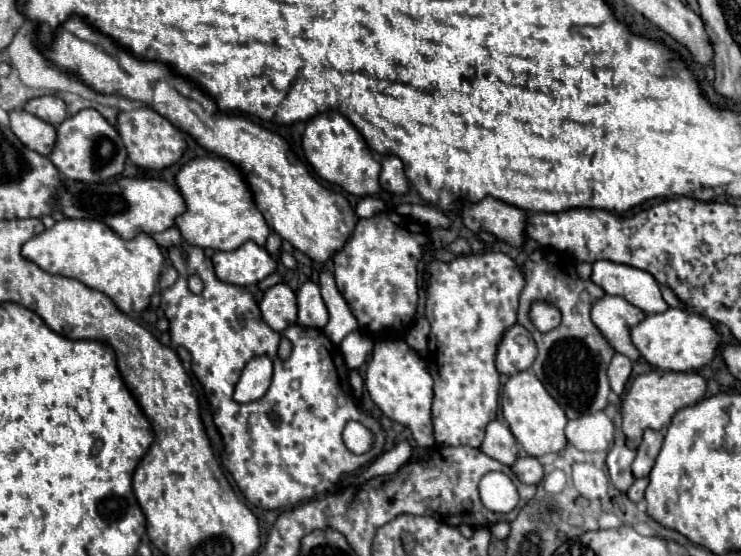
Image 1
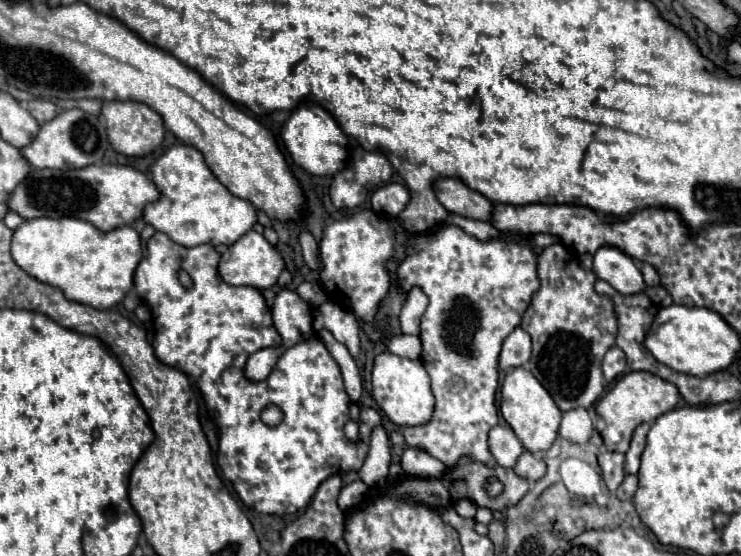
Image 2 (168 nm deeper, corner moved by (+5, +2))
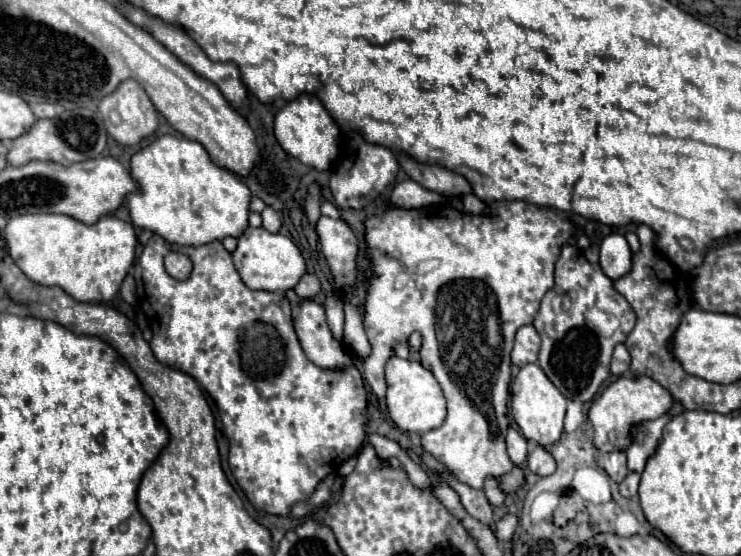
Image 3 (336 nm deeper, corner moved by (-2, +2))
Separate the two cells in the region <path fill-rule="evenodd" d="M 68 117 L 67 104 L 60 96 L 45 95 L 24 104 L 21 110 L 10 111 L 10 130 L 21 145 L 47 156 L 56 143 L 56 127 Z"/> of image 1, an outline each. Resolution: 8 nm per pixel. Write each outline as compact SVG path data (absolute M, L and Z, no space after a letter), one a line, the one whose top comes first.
M45 95L39 98L34 98L24 104L23 109L25 112L34 114L43 122L48 122L51 126L58 126L64 119L68 117L67 104L60 96Z
M21 110L10 111L10 130L20 139L21 145L47 156L56 143L56 127L43 122L34 114Z

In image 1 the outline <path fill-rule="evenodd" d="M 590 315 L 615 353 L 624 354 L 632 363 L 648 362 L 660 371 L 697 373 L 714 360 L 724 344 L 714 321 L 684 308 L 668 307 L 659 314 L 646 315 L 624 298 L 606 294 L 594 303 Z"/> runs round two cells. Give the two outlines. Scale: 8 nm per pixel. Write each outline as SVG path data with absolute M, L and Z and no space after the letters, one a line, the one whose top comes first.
M606 294L604 298L594 303L590 315L615 353L624 354L632 363L645 361L634 346L630 335L633 326L646 318L643 310L620 296Z
M671 308L659 314L648 314L630 332L634 346L653 368L660 371L697 373L710 364L722 350L723 336L718 334L714 321L684 308Z

